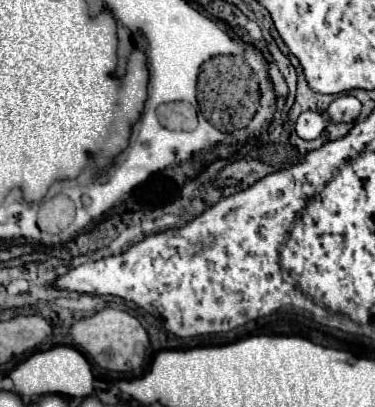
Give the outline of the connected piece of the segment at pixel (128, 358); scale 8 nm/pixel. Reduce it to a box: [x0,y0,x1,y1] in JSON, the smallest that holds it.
[69,307,149,373]

